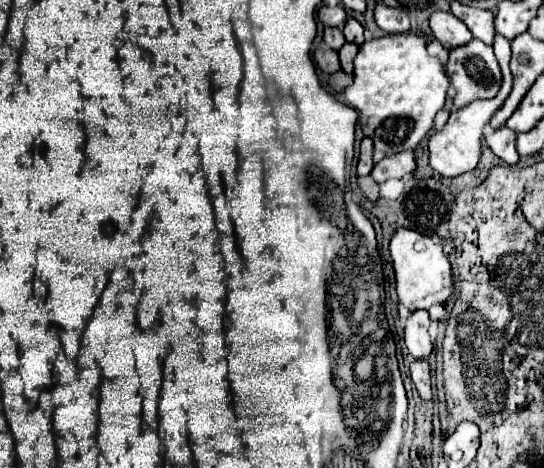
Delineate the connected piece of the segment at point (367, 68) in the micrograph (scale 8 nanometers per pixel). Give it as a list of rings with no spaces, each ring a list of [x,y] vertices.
[[[384,35],[360,45],[358,55],[354,57],[354,83],[344,89],[344,99],[358,111],[360,125],[364,131],[370,129],[370,137],[374,141],[374,149],[384,151],[386,155],[394,155],[400,151],[412,151],[422,141],[422,137],[432,129],[436,113],[444,107],[448,77],[444,73],[442,63],[436,57],[430,57],[426,51],[426,39],[420,35]]]

